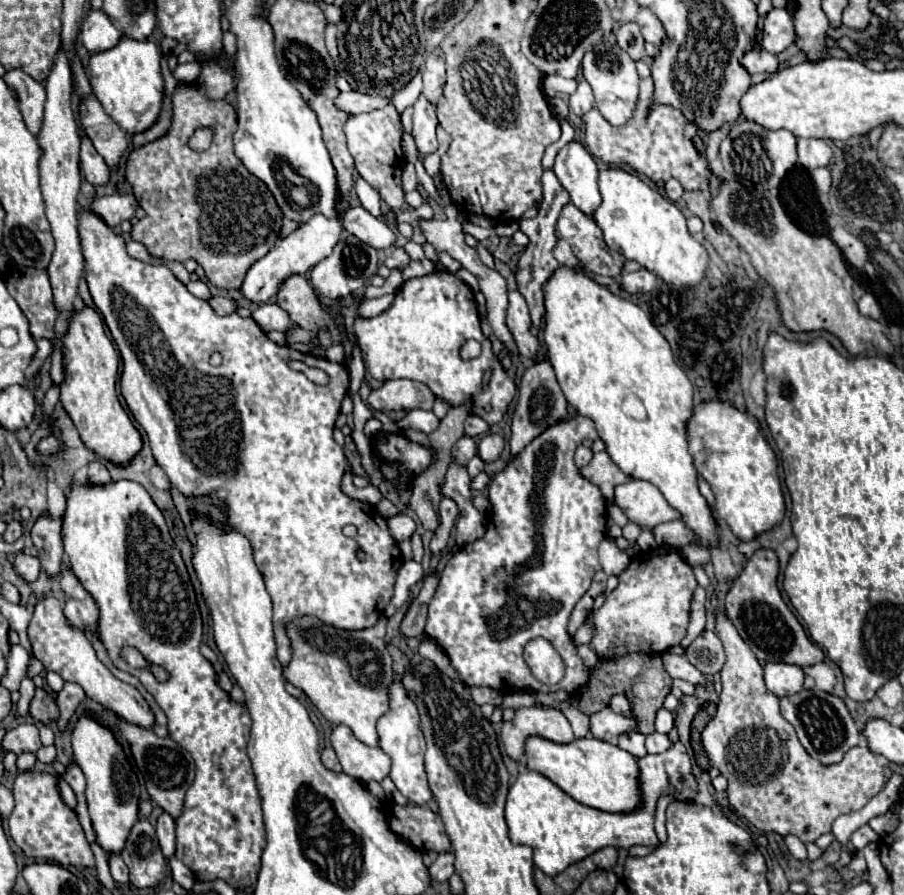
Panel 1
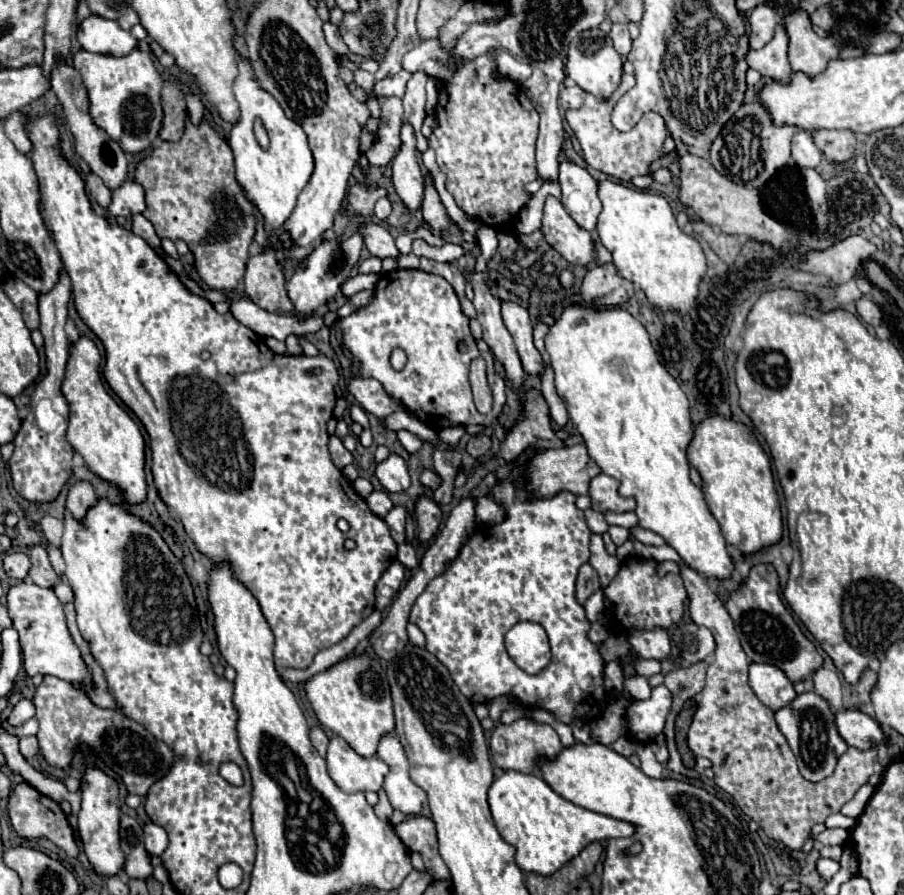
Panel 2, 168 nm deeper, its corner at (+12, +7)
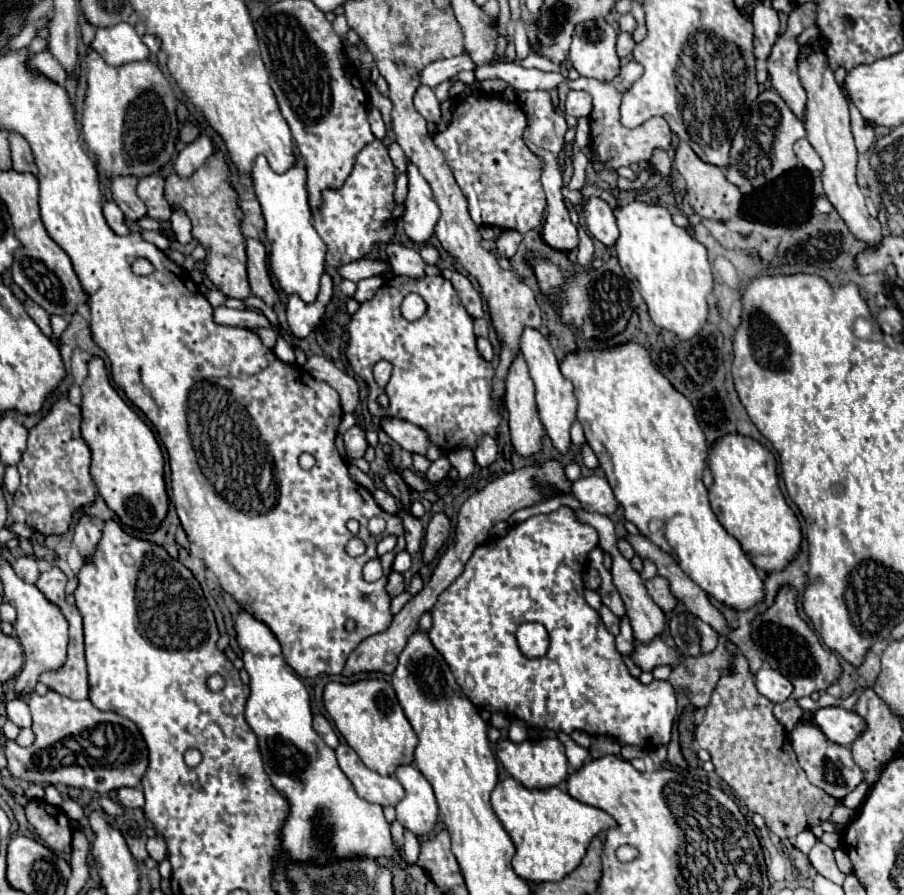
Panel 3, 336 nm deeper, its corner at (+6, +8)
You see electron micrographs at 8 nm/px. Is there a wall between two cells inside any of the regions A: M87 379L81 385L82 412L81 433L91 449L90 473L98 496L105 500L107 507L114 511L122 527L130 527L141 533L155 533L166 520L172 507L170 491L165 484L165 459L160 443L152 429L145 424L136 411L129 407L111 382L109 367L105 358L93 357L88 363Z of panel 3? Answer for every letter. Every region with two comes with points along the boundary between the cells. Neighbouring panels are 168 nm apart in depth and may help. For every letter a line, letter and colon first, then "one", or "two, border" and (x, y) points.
A: one

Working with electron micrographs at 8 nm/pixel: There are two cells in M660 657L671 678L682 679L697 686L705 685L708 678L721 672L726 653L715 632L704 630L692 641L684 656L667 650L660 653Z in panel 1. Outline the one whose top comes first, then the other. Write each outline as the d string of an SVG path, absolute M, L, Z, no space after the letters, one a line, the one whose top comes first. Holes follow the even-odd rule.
M704 630L686 649L687 660L707 678L719 674L726 660L721 639L713 631Z
M667 650L660 653L660 657L665 666L666 673L671 678L682 679L694 686L705 685L708 678L687 660L686 655L676 655L676 653L671 653L671 650Z

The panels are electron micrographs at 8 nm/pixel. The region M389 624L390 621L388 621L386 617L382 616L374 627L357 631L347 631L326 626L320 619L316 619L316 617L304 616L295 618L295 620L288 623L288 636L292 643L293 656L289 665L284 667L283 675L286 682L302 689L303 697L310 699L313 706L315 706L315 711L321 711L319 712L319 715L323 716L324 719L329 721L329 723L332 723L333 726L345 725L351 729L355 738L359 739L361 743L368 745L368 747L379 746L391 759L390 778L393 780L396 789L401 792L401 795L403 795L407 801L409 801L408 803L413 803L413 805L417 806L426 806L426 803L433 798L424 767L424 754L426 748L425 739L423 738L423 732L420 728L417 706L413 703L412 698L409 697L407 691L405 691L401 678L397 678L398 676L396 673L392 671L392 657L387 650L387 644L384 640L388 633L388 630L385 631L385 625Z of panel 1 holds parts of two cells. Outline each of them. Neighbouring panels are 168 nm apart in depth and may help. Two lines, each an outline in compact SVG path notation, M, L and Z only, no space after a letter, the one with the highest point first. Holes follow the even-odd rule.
M304 616L295 618L288 623L288 636L293 647L293 656L287 667L283 669L286 682L300 687L303 697L311 700L315 711L333 726L345 725L351 729L356 739L368 747L378 746L379 734L377 734L377 723L383 717L390 706L390 685L397 679L392 671L391 655L387 650L384 640L388 630L385 625L390 621L382 616L374 627L363 630L347 631L335 627L326 626L316 617Z
M397 678L390 685L390 706L389 711L378 719L377 734L379 734L378 746L391 759L390 778L401 795L417 806L426 806L432 798L427 775L424 767L425 739L420 728L420 720L417 706L413 703L405 691L401 678Z

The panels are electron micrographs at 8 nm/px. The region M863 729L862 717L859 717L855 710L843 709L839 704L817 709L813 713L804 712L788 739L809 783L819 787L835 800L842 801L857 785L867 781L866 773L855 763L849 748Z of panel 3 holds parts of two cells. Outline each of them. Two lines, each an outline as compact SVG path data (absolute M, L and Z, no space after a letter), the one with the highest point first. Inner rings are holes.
M839 704L817 709L809 720L827 740L845 747L849 747L864 729L862 717L855 710L843 709Z
M810 712L802 714L798 724L791 732L791 736L788 737L789 742L795 751L799 766L806 773L809 783L819 787L828 796L834 797L835 800L842 801L857 785L867 781L865 779L866 773L855 763L852 750L849 747L837 745L827 740L827 737L823 736L823 732L820 732L816 725L811 724L809 720L811 715Z

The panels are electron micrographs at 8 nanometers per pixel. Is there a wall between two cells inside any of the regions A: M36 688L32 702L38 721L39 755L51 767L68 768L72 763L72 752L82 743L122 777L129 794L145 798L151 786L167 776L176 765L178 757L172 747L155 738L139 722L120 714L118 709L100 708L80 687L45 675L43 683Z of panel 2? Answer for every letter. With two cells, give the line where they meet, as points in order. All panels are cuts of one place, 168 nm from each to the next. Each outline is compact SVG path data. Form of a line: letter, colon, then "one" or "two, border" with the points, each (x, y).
A: one

